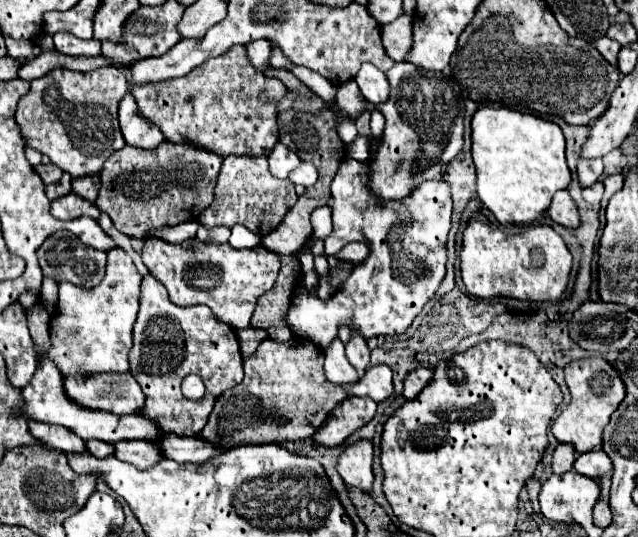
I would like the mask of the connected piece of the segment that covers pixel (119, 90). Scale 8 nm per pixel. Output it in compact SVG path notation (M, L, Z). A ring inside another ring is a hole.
M116 67L90 73L52 69L48 75L30 81L30 91L18 101L16 123L26 145L46 155L62 171L72 177L98 175L104 161L126 145L118 125L118 103L126 89L126 75Z

